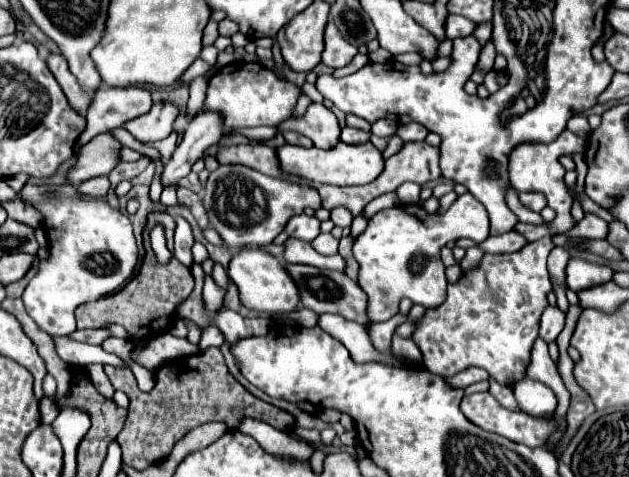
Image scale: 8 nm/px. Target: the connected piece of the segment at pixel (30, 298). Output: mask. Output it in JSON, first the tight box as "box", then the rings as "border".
{"box":[19,184,139,336],"border":[[[25,184],[19,194],[43,216],[41,226],[49,238],[49,256],[39,260],[39,270],[29,280],[21,300],[27,314],[41,330],[51,336],[67,336],[75,330],[73,310],[79,304],[113,294],[133,276],[139,250],[131,220],[127,214],[111,208],[105,200],[77,198],[75,188],[69,184]]]}

